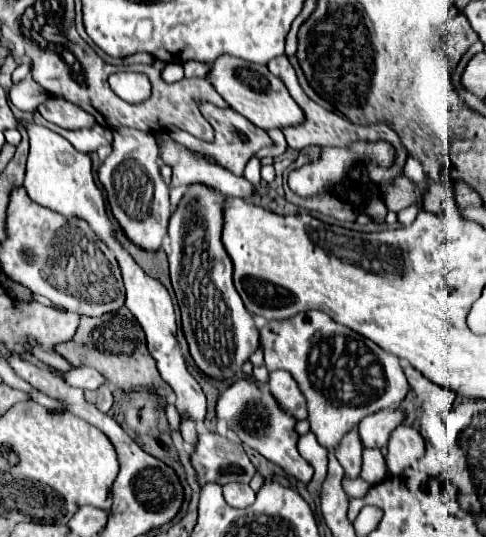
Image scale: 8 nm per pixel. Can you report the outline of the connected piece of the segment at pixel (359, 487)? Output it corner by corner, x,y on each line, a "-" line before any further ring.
343,478
343,490
351,496
351,498
359,498
359,496
365,496
367,494
367,490
371,490
371,486
373,484
369,484
369,482
363,482
361,478
355,482
355,480
351,480
351,482
347,482
345,478

